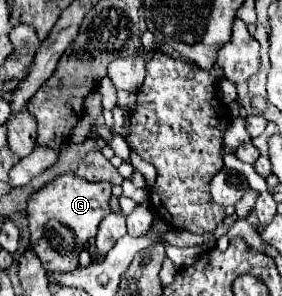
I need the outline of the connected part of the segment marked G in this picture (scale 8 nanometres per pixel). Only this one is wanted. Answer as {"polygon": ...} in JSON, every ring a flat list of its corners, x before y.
{"polygon":[[63,174,49,184,45,184,39,192,31,194,27,202,29,214,29,232,31,246,37,250,41,264,45,270,57,272,73,272,79,266,79,254,97,234,99,222,105,214,111,212,111,184,109,182,85,182,75,174]]}

